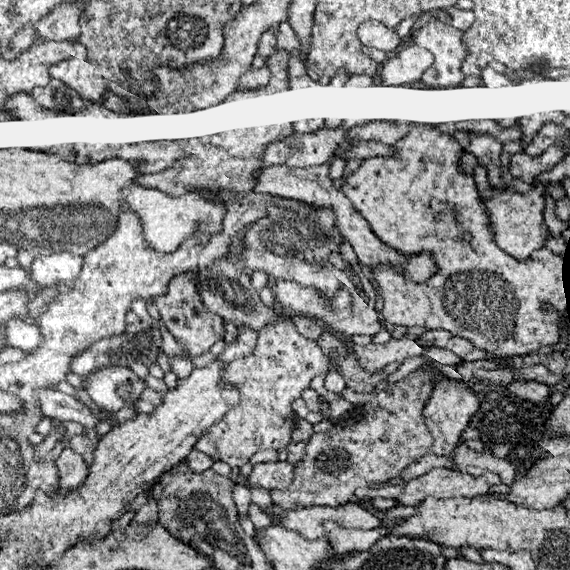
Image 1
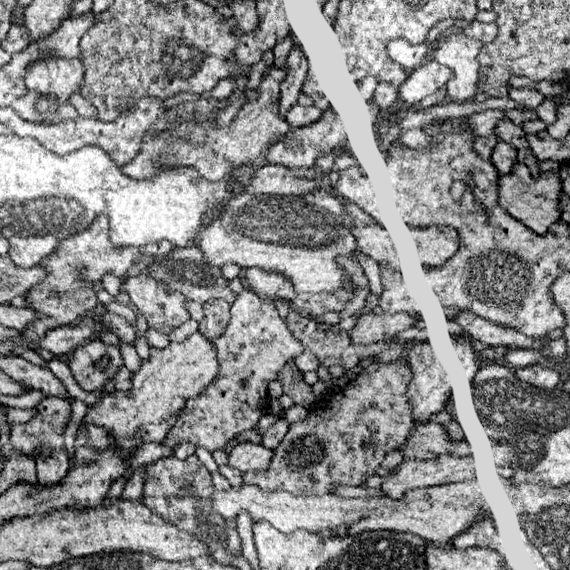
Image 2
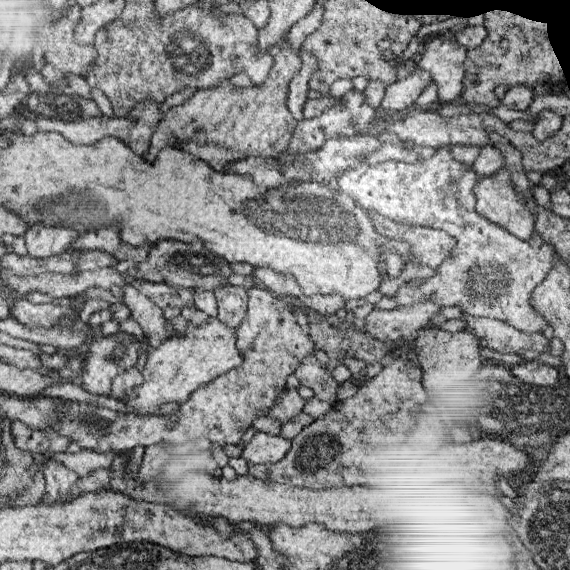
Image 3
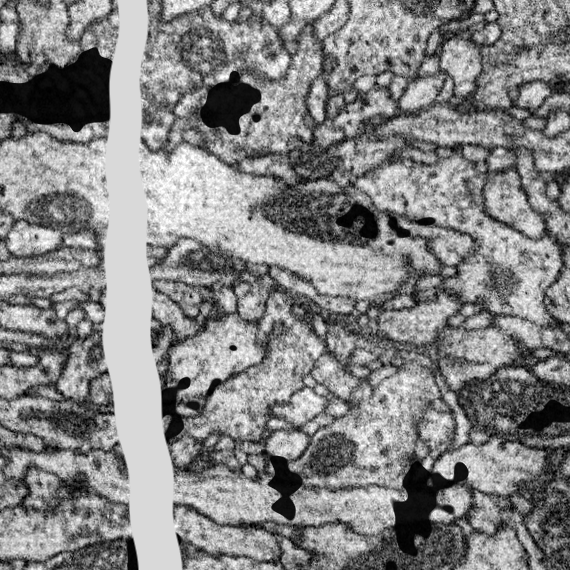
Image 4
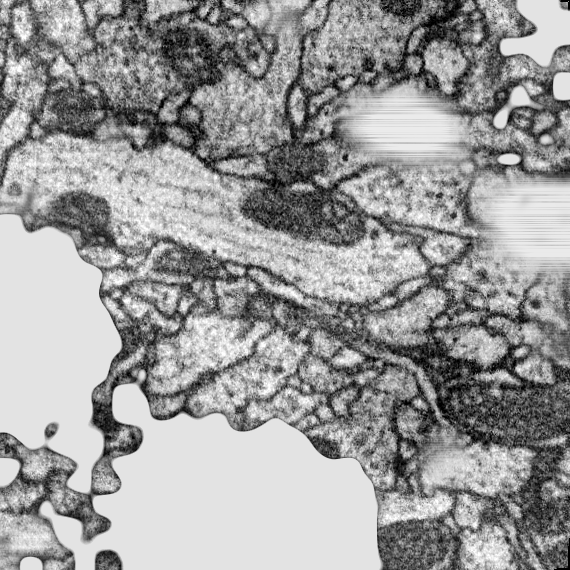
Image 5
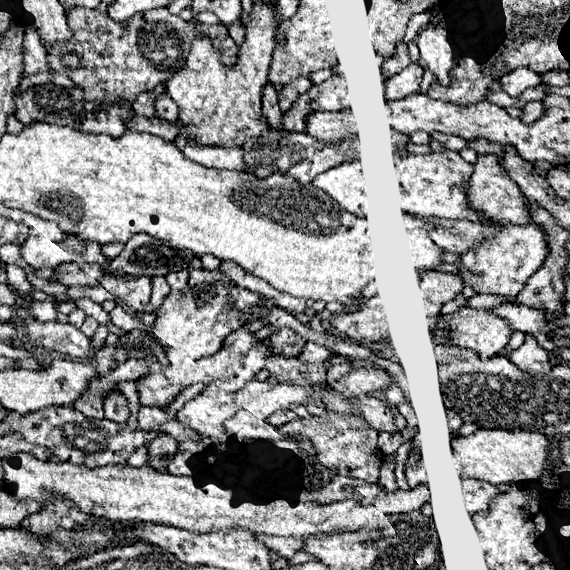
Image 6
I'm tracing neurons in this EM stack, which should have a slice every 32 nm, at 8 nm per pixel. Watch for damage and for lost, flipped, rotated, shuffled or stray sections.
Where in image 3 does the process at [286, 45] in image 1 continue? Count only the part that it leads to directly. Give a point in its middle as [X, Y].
[295, 38]

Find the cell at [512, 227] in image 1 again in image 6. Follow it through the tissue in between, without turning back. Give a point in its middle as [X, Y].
[492, 192]

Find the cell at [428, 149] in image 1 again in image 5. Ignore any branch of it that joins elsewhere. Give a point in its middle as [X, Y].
[494, 275]

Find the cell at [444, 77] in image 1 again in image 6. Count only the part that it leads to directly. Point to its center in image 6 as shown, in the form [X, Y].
[435, 46]

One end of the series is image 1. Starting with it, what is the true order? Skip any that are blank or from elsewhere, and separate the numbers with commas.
1, 2, 3, 4, 5, 6

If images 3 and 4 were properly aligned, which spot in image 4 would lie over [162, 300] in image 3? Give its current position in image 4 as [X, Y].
[184, 299]

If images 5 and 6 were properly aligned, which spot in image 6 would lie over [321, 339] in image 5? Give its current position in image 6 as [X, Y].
[286, 335]

